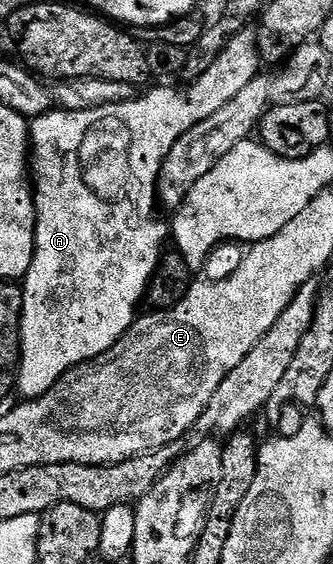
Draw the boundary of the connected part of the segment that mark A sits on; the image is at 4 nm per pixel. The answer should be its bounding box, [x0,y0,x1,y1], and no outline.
[17,30,261,400]

